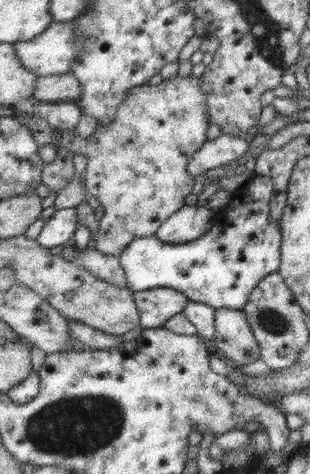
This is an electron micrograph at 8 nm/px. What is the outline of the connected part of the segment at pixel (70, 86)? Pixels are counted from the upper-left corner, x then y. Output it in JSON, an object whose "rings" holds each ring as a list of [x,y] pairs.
{"rings":[[[71,73],[38,77],[34,80],[31,97],[50,103],[72,102],[80,96],[81,88]]]}

